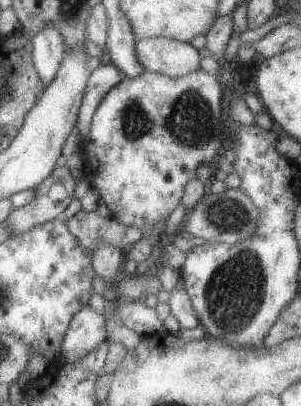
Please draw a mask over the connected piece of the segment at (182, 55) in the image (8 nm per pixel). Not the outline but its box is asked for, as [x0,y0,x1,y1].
[134,37,200,78]

